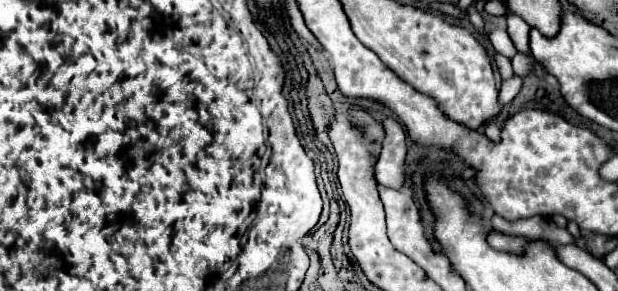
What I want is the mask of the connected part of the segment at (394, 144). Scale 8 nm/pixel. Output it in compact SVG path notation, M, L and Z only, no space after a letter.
M390 117L382 123L382 127L384 127L384 141L382 141L382 151L376 163L376 181L384 187L402 189L404 187L402 167L404 167L404 157L406 157L406 133Z

